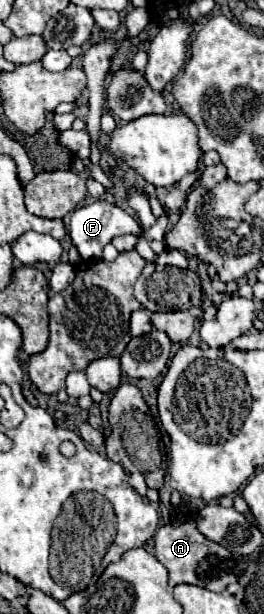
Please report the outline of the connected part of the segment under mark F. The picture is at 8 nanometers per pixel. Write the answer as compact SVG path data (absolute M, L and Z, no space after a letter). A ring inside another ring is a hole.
M97 199L93 201L91 205L83 205L83 207L77 207L71 215L71 223L69 223L69 235L71 235L71 241L73 245L77 247L79 255L89 261L89 259L101 259L101 251L103 247L117 235L143 235L143 229L139 225L139 221L135 221L127 211L123 211L119 205L115 203L109 203L109 201L103 201L103 199Z

